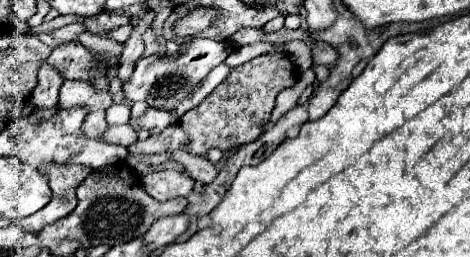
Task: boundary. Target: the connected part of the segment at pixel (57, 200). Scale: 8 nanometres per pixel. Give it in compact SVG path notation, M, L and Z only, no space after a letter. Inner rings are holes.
M46 164L46 166L40 166L38 170L44 172L50 180L52 200L36 214L18 222L18 226L26 232L40 232L40 228L48 226L56 218L68 216L76 208L76 188L92 172L92 168L84 164L68 164L68 166Z

